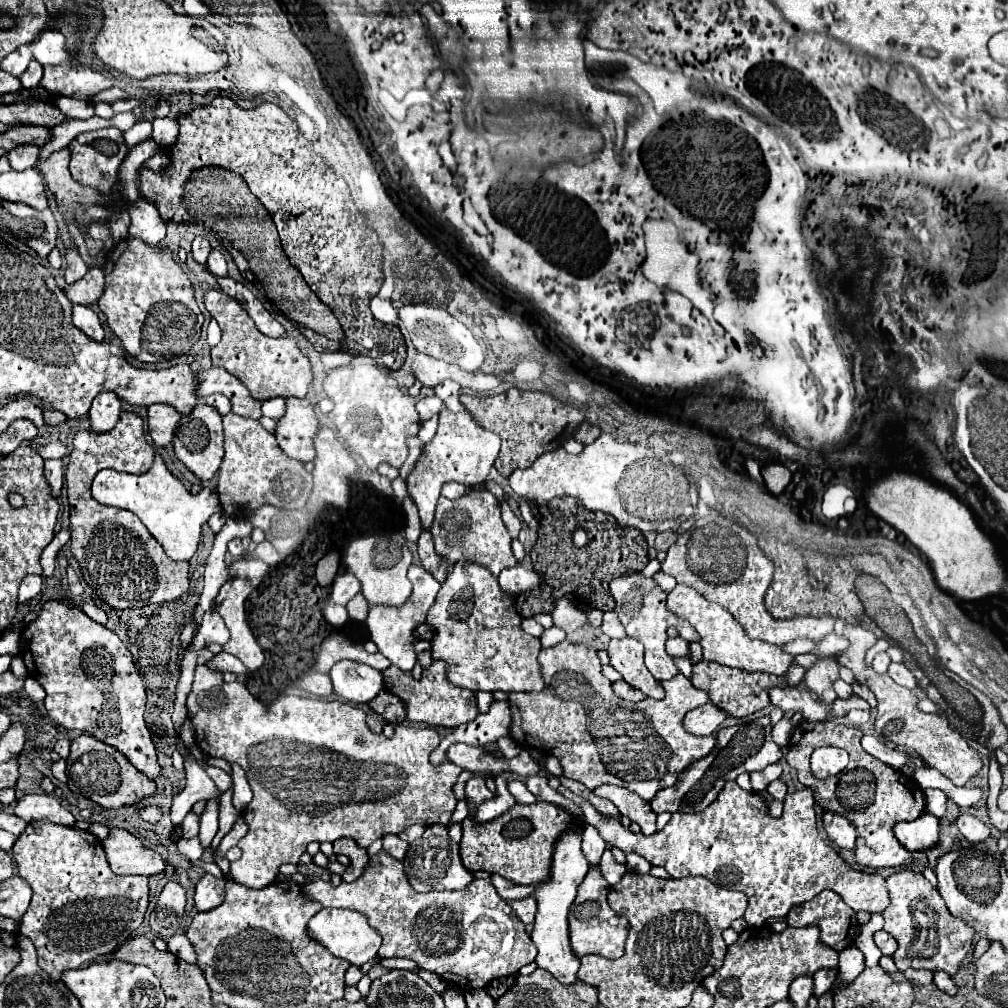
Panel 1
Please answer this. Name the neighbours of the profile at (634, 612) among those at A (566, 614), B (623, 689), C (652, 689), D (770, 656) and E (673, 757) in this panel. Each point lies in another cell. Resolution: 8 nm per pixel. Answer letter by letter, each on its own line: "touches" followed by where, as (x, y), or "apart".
A: apart
B: apart
C: touches (644, 657)
D: touches (682, 618)
E: touches (669, 679)

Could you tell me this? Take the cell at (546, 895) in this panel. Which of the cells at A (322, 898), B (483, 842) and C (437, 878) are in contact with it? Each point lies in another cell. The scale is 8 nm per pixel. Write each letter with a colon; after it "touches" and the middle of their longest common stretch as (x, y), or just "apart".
A: touches (535, 947)
B: touches (553, 854)
C: apart

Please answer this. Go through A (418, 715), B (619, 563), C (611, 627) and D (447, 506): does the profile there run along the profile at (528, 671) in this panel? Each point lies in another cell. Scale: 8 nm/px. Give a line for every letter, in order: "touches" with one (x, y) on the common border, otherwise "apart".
A: touches (447, 678)
B: touches (517, 610)
C: apart
D: touches (476, 564)

